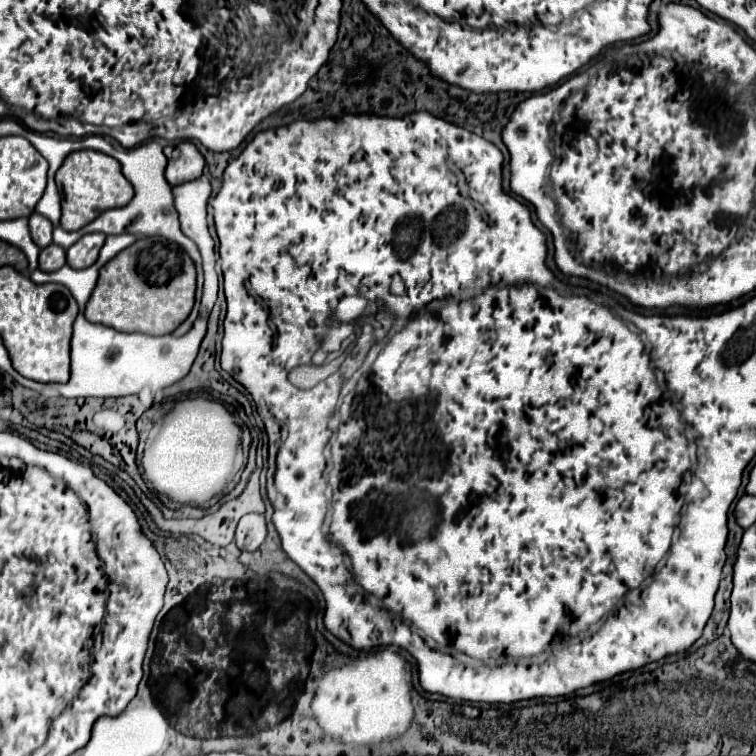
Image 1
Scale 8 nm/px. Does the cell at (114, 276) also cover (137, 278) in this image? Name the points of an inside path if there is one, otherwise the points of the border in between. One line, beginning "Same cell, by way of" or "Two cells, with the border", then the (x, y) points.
Same cell, by way of (125, 278)

